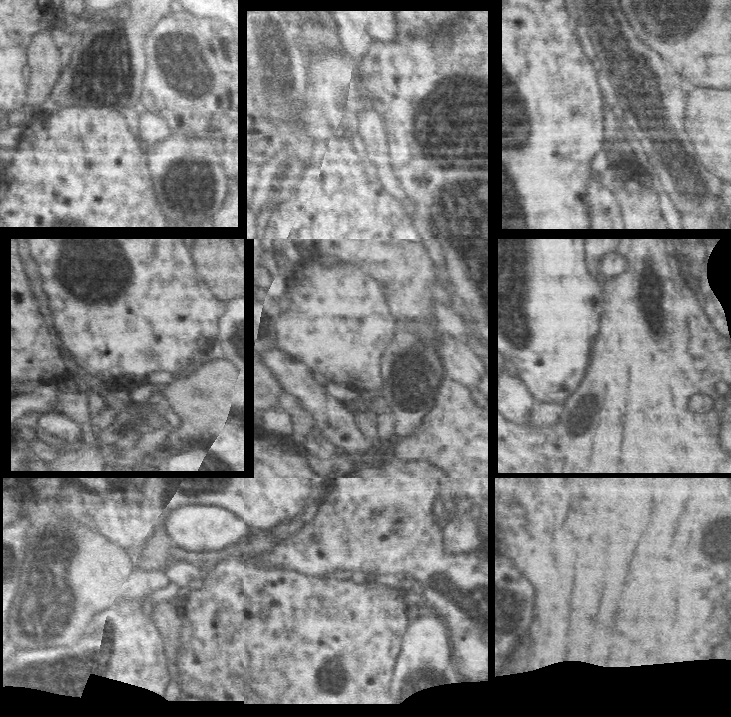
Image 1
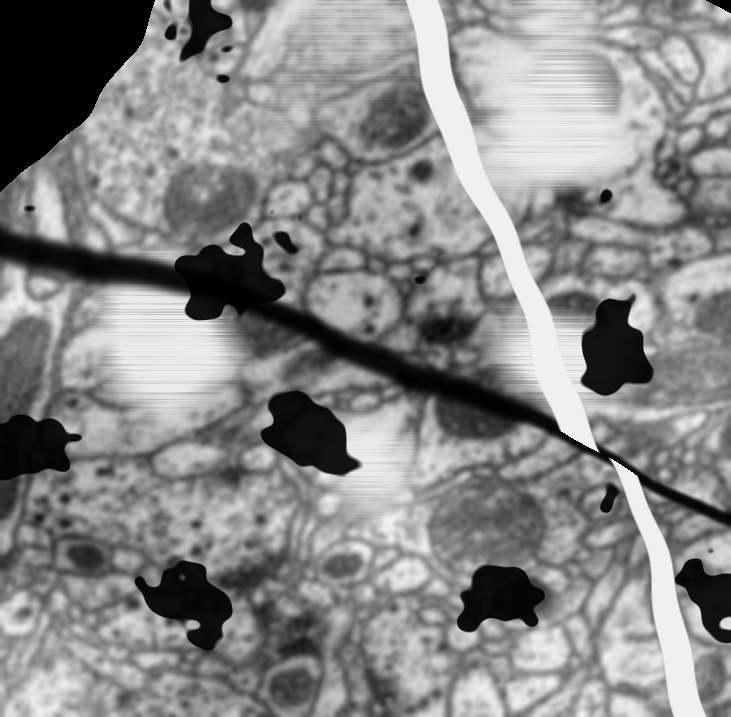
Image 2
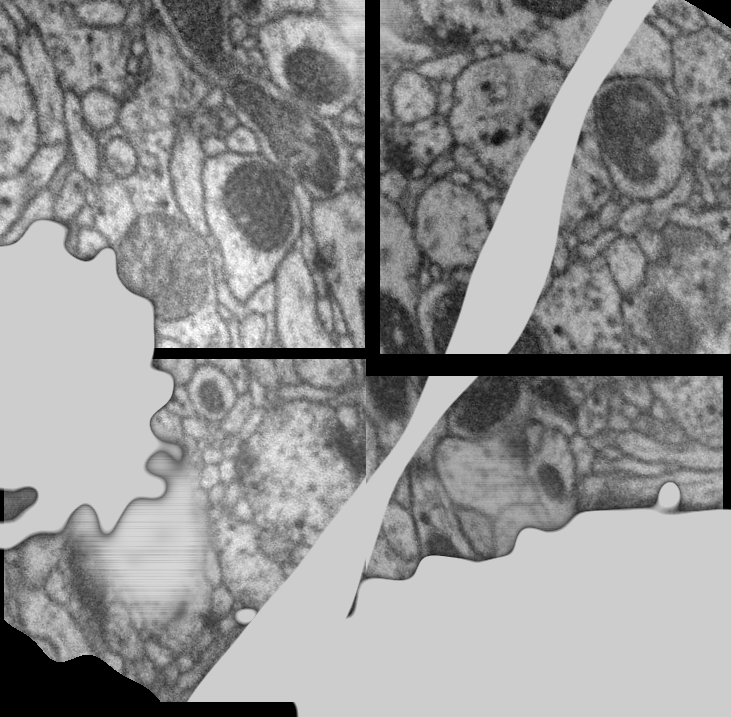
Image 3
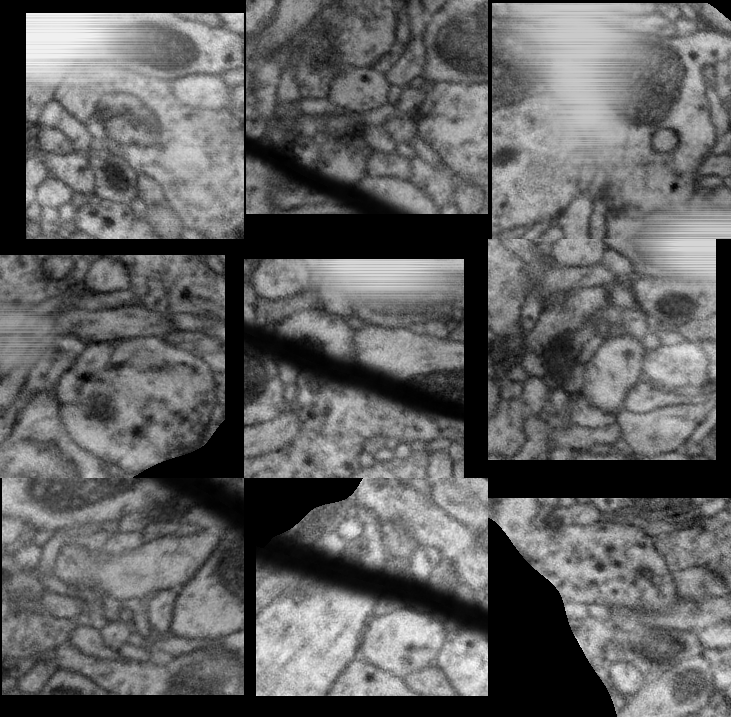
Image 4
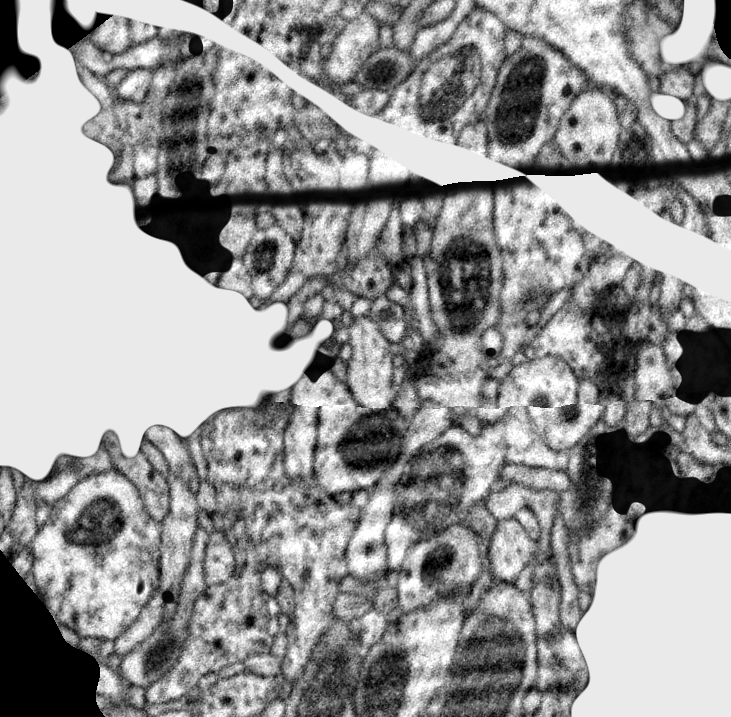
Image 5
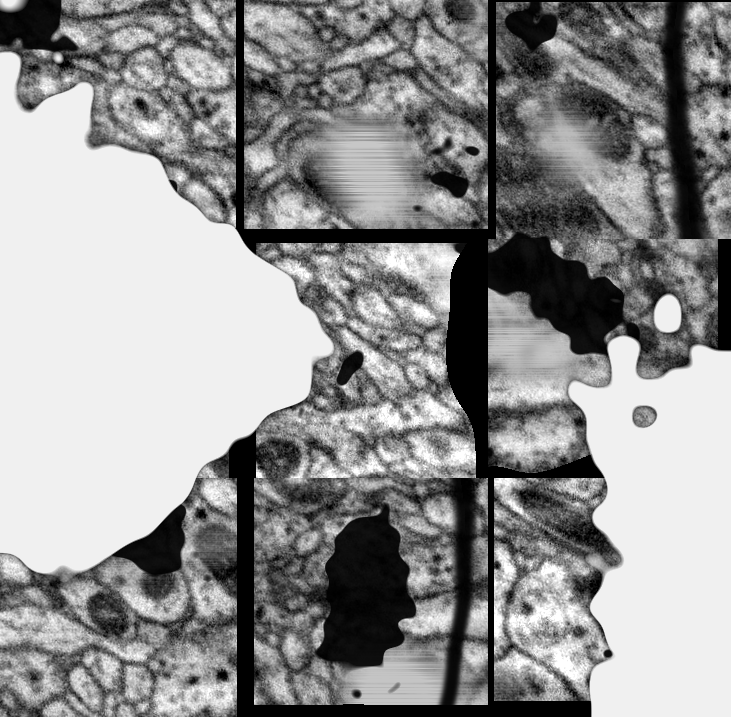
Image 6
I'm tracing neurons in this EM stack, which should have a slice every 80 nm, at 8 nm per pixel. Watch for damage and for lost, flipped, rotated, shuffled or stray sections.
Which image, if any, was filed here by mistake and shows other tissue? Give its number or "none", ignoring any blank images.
1

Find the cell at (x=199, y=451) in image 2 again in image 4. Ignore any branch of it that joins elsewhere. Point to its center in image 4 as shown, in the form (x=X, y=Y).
(x=209, y=91)

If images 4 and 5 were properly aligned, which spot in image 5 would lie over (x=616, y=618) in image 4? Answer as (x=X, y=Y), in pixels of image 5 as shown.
(x=190, y=87)

